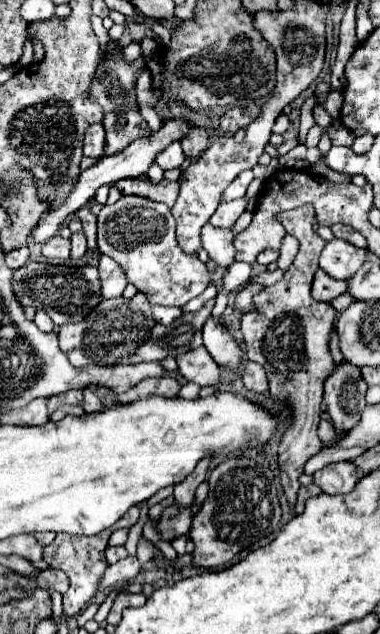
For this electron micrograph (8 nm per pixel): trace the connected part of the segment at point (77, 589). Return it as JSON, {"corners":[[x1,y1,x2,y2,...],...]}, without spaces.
{"corners":[[132,508,132,510,128,510,128,514,124,514,124,518,120,518,120,522,116,522,116,526,112,526,112,528,108,528,108,530,92,536,92,538,74,536,74,534,56,534,54,542,44,548,44,562,48,562,48,566,52,566,52,568,58,568,58,570,66,572,66,576,70,578,70,588,64,594,64,612,66,612,68,618,76,616,88,604,88,600,96,594,96,590,98,590,100,578,104,576,104,570,108,566,106,558,104,558,108,536,114,530,134,526,138,522,138,516,140,516,140,510]]}

